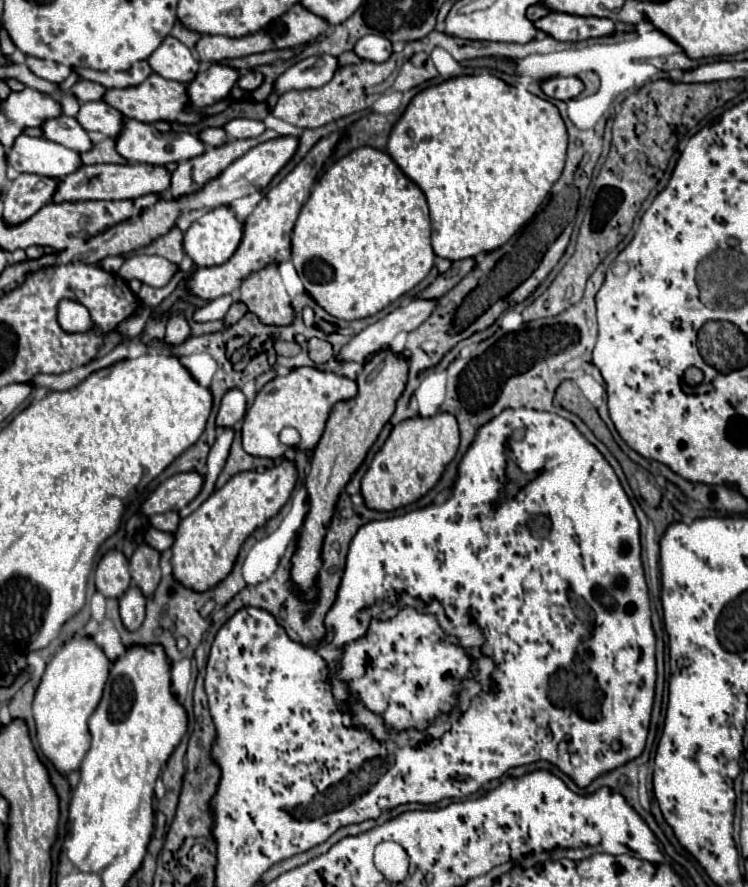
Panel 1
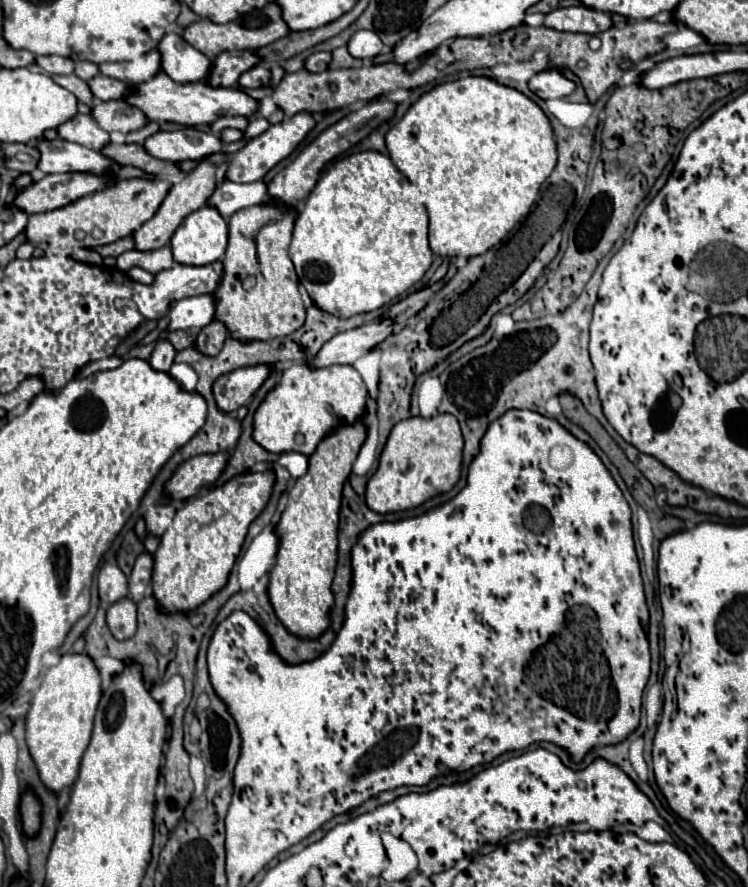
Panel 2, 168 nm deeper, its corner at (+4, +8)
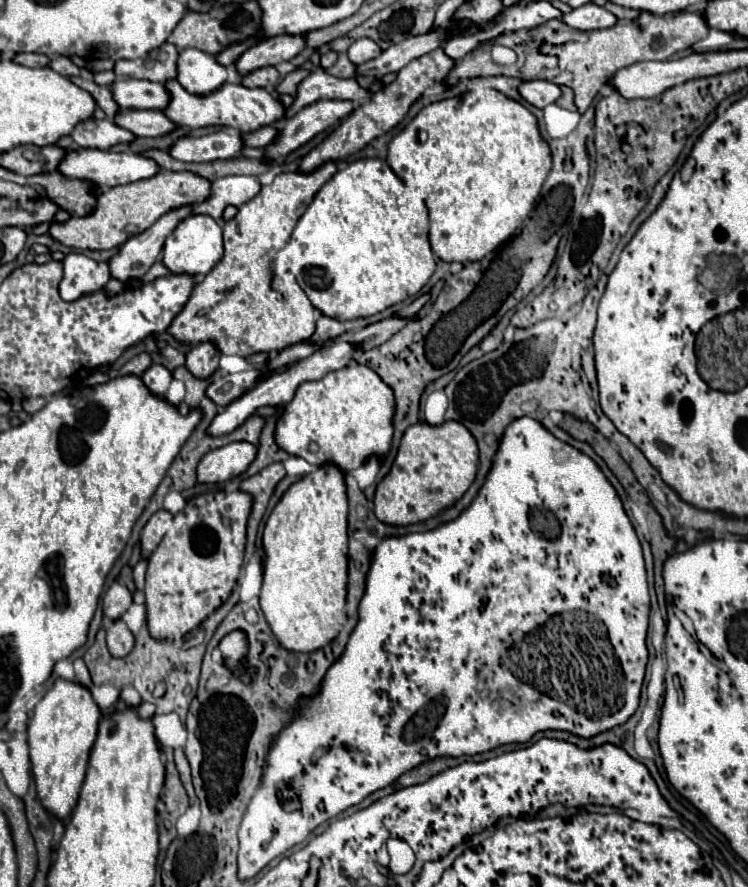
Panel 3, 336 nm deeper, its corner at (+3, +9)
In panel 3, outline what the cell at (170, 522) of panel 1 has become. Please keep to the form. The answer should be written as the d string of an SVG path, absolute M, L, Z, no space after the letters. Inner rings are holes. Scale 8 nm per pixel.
M157 510L145 524L143 532L141 532L141 552L145 558L151 556L151 552L157 548L157 544L161 542L161 538L165 536L169 524L173 520L173 514L169 514L167 510Z

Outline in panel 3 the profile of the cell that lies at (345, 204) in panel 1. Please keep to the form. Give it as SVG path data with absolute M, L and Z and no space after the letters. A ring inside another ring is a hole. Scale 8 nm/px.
M361 158L337 170L337 174L315 194L307 212L299 218L291 240L273 258L273 276L285 270L293 272L313 306L329 318L367 318L403 302L427 284L435 272L435 256L427 240L427 230L427 208L423 200L409 192L385 160Z

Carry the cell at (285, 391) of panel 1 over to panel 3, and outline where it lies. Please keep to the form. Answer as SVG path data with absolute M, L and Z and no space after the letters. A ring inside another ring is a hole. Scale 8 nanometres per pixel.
M345 366L341 370L333 370L325 374L321 380L303 382L293 400L285 406L283 416L275 426L275 442L281 450L293 456L305 458L311 466L321 466L325 462L337 464L341 470L353 470L361 466L371 456L385 456L391 448L391 412L395 408L393 390L371 372L367 366Z

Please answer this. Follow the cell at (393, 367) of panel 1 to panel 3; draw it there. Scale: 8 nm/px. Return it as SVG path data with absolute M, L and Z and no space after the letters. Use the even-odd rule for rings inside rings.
M327 462L283 494L263 530L265 572L259 598L273 634L287 650L319 650L343 628L347 550L345 478L337 464Z

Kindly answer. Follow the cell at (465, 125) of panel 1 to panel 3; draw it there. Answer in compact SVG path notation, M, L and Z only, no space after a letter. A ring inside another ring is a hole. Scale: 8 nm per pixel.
M475 88L459 98L445 98L439 102L433 102L429 106L425 106L391 142L389 142L389 156L387 156L387 164L391 166L391 170L407 184L409 190L422 190L427 194L427 210L429 210L429 242L431 248L435 252L437 258L445 260L445 262L475 262L481 260L485 254L493 252L501 242L505 242L517 228L519 224L527 218L527 214L531 212L535 198L539 196L539 190L547 178L547 174L551 172L551 150L549 144L543 140L541 132L539 132L539 122L533 116L533 112L529 108L525 108L523 104L507 98L505 94L493 90L493 88Z

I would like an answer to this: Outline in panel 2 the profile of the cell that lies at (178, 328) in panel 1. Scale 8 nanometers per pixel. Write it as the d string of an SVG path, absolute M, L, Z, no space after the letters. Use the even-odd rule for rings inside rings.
M158 341L156 349L154 349L154 353L152 353L152 357L150 357L148 363L150 363L150 367L154 371L168 373L170 365L174 363L174 355L176 355L176 351L174 351L174 347L168 341Z

